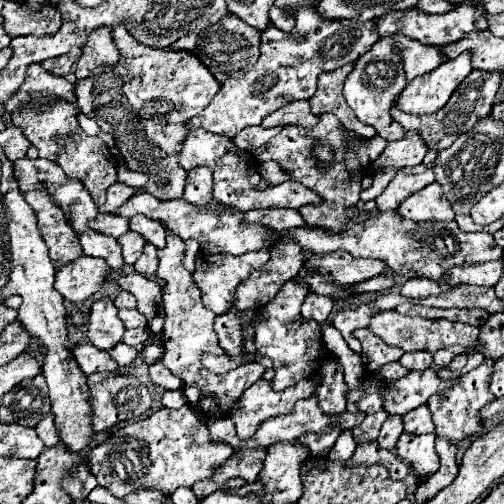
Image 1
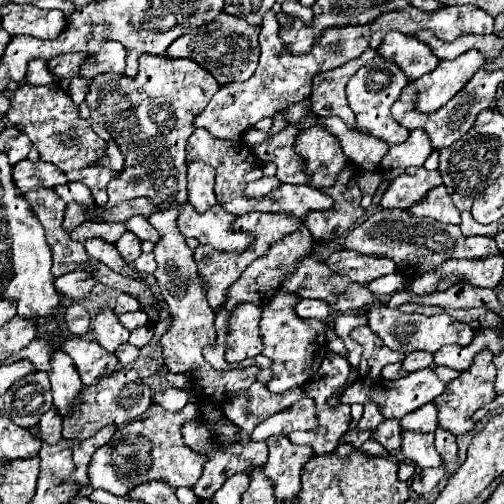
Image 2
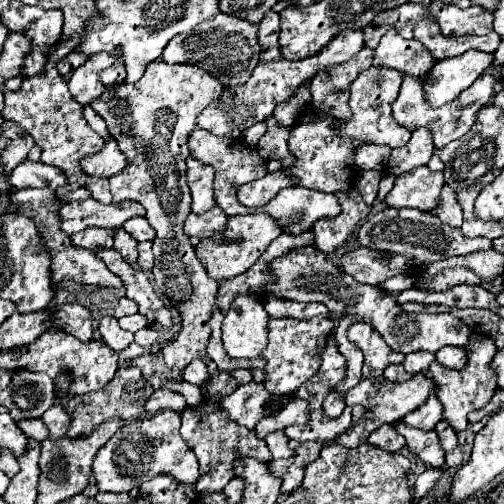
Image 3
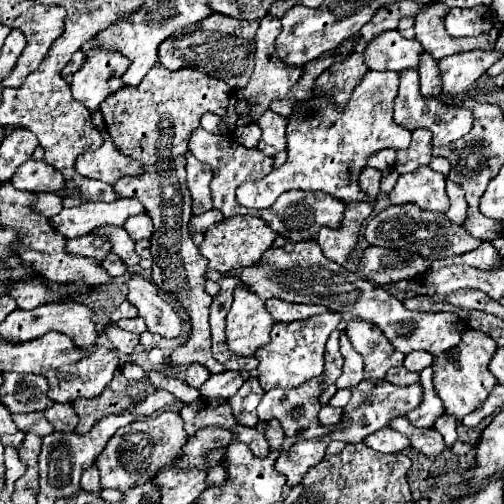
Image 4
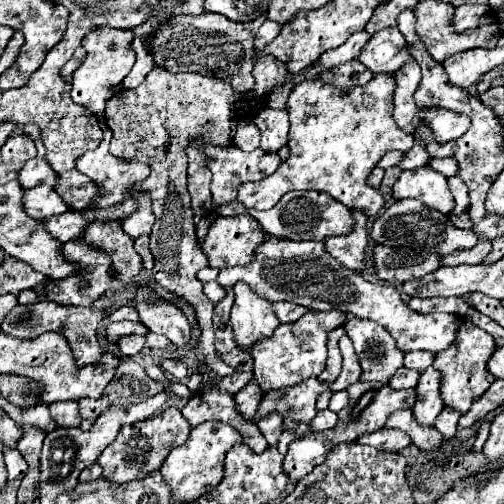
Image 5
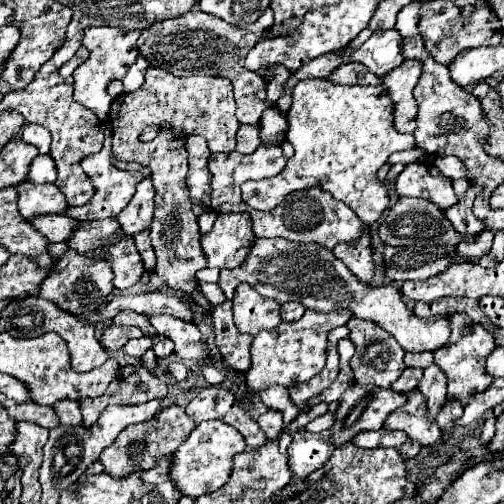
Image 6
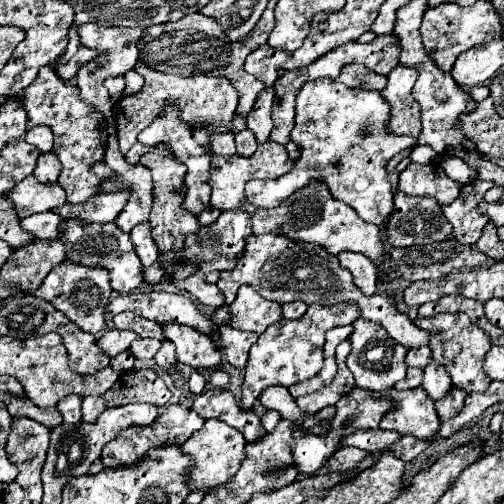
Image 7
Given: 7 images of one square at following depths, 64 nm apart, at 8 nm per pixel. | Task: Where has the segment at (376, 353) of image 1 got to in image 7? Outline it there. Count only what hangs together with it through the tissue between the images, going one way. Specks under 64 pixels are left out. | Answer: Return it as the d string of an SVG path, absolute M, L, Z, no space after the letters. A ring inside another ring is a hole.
M358 318L352 322L354 332L350 336L350 344L352 344L352 352L346 358L346 366L350 368L350 372L354 374L356 386L364 388L364 390L388 390L392 388L396 382L406 378L406 348L400 346L398 342L394 342L390 338L390 334L376 322L370 322L366 318Z

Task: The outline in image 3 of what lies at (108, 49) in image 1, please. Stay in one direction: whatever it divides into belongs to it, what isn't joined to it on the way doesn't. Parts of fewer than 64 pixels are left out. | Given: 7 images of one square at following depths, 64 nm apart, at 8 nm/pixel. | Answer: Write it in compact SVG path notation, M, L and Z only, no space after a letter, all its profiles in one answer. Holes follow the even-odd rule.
M120 56L120 68L108 68L108 72L102 72L102 84L104 86L116 86L120 82L124 82L126 72L124 72L124 64L122 64L122 56Z

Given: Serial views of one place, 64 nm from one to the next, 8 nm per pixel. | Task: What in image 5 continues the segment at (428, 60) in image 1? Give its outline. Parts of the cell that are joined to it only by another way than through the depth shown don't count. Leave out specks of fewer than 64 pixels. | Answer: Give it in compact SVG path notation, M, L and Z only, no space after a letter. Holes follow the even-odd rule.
M398 28L376 32L358 56L358 60L374 74L392 74L400 70L410 58L412 56L408 52L406 40L400 36Z

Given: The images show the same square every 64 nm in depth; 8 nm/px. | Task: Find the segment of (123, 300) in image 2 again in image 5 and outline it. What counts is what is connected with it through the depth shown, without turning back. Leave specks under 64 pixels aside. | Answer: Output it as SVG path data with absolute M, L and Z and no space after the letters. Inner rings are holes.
M124 306L124 308L118 308L112 316L110 316L112 322L122 322L122 320L132 320L132 322L140 322L140 316L136 312L136 308L132 306Z

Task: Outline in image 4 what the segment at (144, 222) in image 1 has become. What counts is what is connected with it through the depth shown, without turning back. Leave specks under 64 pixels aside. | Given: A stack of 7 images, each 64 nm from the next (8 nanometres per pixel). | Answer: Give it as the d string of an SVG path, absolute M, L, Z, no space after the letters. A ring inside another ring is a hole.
M142 212L138 216L132 216L132 220L128 220L124 224L124 230L134 238L134 240L142 240L142 238L150 238L152 236L152 218Z

